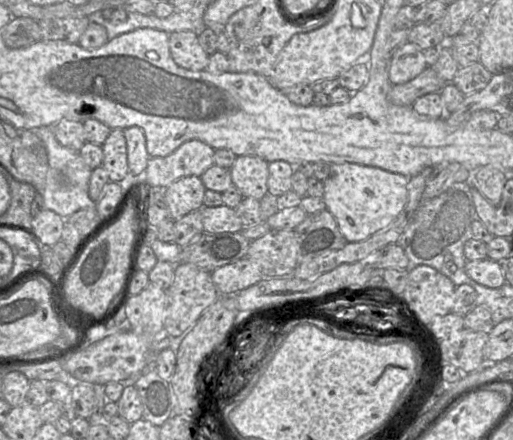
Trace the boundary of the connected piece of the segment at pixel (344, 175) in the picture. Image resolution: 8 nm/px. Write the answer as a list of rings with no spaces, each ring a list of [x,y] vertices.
[[[357,163],[331,164],[331,172],[323,181],[323,199],[328,210],[335,218],[340,232],[347,242],[358,242],[369,238],[374,233],[389,225],[403,211],[408,199],[409,177],[381,168]]]

